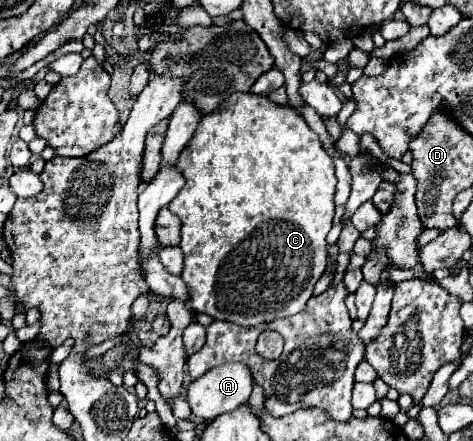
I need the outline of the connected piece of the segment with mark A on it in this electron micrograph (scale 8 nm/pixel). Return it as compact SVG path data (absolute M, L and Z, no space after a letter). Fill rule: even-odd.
M223 363L213 369L209 369L205 375L195 379L187 387L187 401L191 405L191 411L201 419L215 419L221 413L235 411L241 405L247 405L249 395L253 391L253 377L245 363Z

